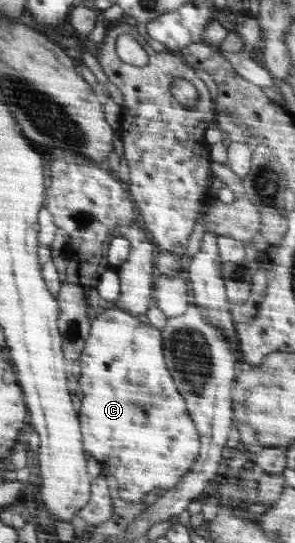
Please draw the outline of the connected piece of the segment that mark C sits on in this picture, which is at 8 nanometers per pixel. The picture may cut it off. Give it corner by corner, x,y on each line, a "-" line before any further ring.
116,307
106,309
90,323
90,332
79,360
81,376
78,378
78,389
81,396
81,429
85,429
85,431
83,431
84,449
93,459
101,463
102,468
105,468
108,473
111,473
111,475
117,479
117,483
119,483
119,493
116,497
127,504
139,504
139,502
145,500
147,494
153,492
155,489
164,488
167,491
175,488
185,476
192,472
192,466
196,463
195,459
198,459
200,455
200,432
197,433
197,429
195,429
195,425
193,425
195,422
191,421
191,417
189,417
189,413
187,413
187,407
185,407
185,401
183,401
183,397
177,393
177,386
173,381
173,376
167,369
166,361
164,360
160,329
146,323
143,318
135,317
132,313
125,310

